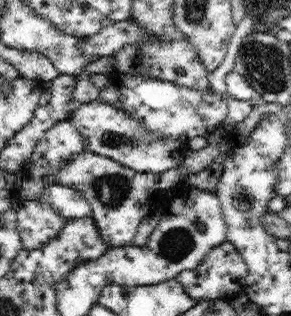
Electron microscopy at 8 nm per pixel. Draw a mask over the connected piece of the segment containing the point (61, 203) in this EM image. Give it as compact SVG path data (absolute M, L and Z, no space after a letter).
M49 183L41 200L47 201L67 221L92 216L91 205L81 192L61 183Z

